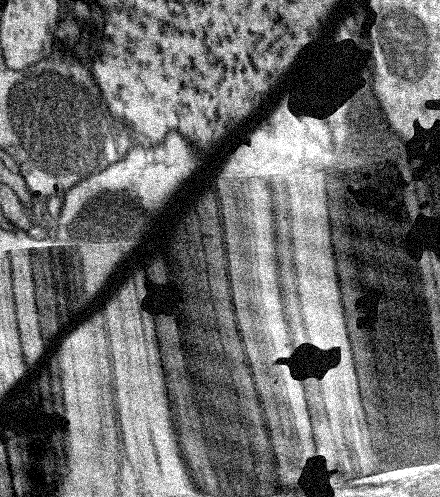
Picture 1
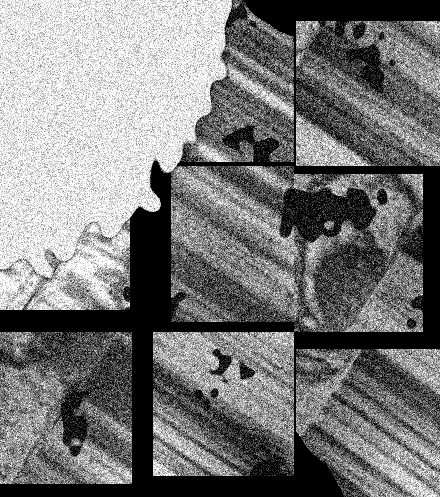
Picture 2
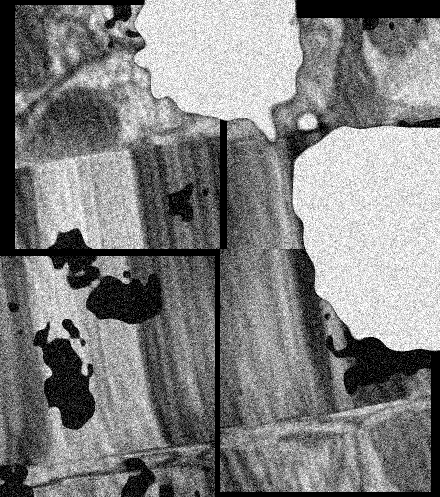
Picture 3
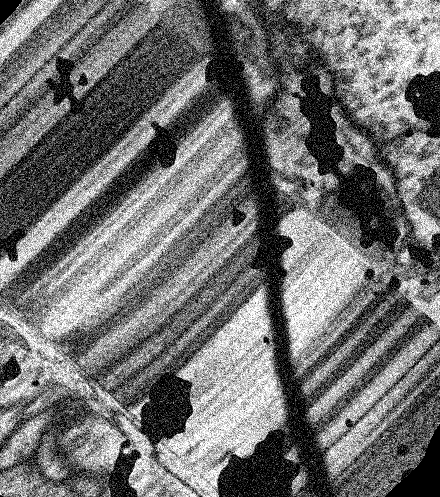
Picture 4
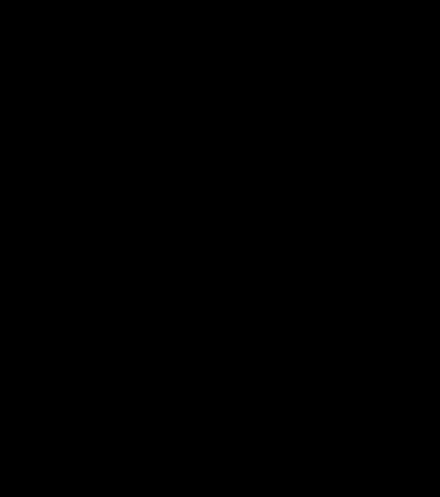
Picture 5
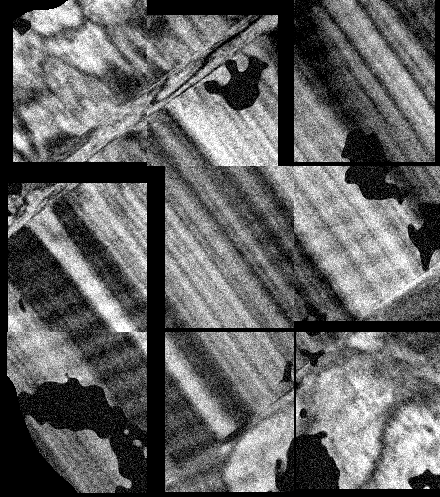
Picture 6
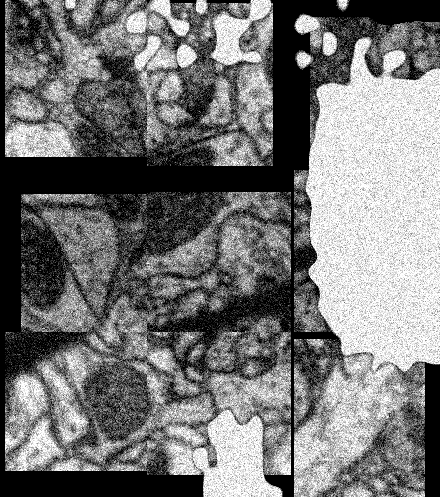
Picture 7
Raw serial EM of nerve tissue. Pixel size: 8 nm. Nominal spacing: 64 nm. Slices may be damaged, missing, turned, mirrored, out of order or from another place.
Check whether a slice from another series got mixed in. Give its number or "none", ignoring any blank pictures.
7

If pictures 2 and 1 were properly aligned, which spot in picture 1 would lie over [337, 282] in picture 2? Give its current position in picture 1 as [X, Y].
[113, 207]

